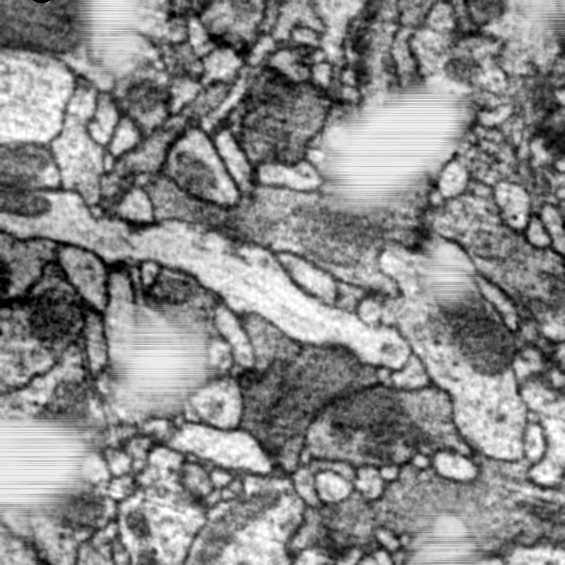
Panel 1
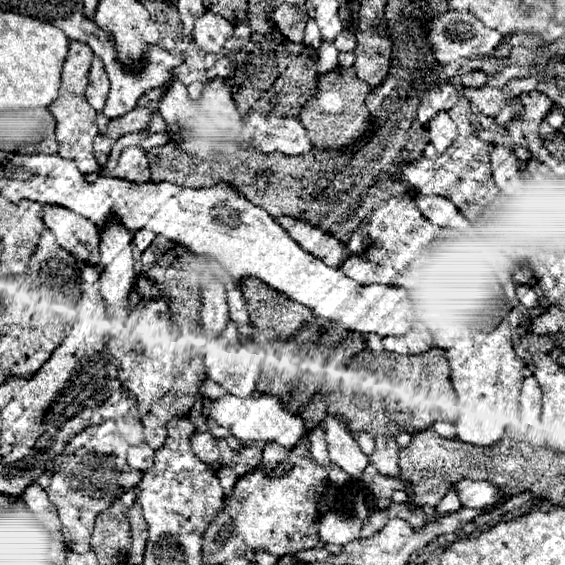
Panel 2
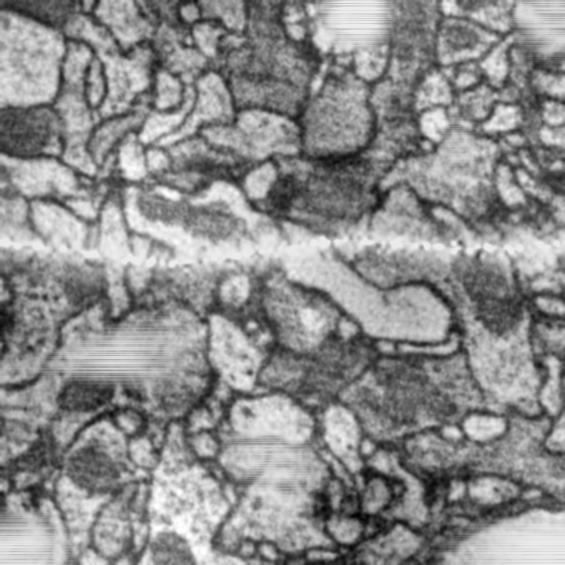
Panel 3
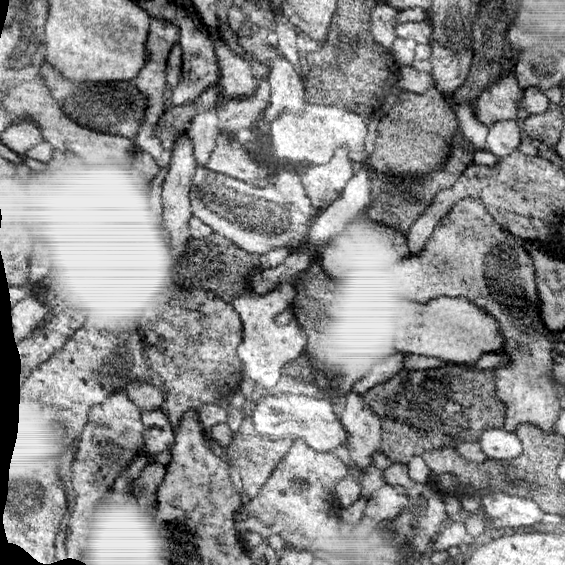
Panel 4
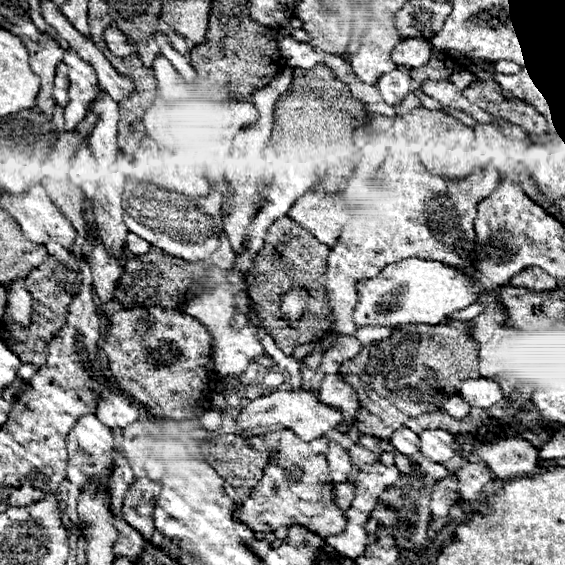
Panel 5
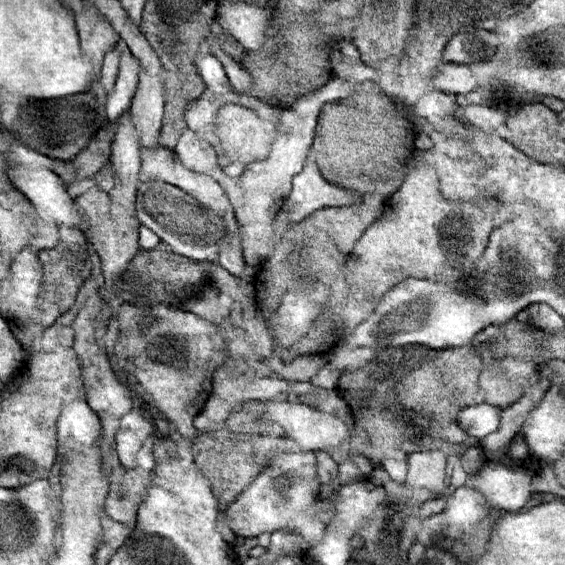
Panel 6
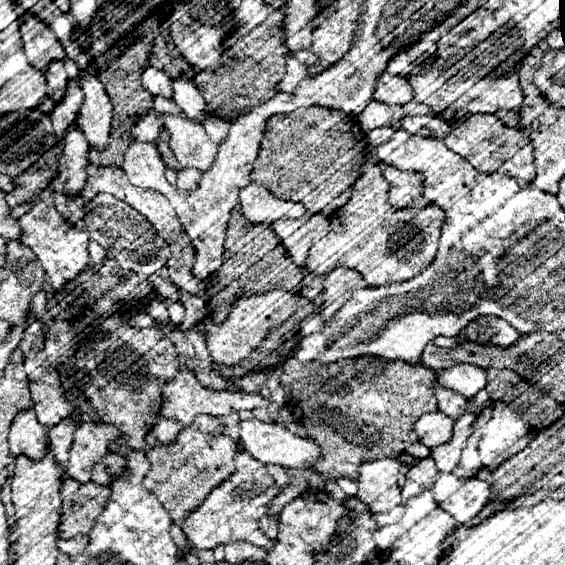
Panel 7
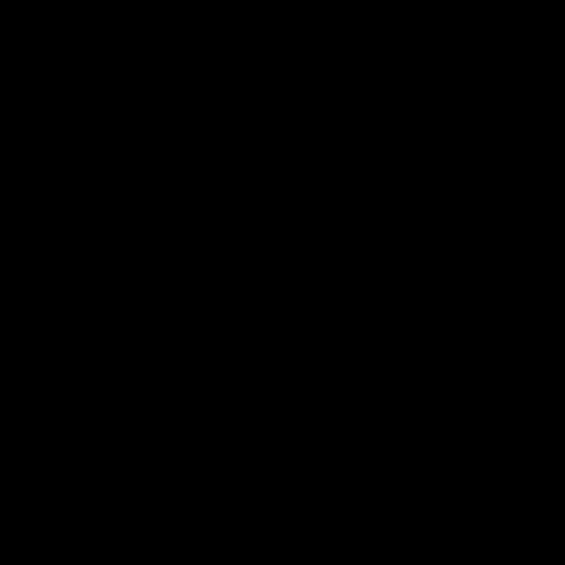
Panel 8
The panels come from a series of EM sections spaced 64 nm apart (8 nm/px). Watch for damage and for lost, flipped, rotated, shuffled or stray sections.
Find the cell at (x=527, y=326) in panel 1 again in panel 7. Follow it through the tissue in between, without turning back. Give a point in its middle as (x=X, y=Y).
(x=491, y=331)

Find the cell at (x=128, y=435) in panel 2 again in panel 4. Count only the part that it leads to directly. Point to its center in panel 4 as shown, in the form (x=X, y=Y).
(x=146, y=396)

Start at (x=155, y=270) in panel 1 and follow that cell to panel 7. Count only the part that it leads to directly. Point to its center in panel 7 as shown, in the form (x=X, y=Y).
(x=98, y=254)

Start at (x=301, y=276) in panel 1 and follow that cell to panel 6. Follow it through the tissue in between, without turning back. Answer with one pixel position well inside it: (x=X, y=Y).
(x=343, y=225)

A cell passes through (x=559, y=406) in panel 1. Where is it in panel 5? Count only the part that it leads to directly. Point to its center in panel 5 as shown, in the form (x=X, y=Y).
(x=562, y=392)

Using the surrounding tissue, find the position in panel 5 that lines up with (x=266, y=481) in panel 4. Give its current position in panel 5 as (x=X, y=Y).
(x=256, y=480)

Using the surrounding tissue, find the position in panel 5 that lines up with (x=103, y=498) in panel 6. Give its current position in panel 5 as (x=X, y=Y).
(x=118, y=507)

